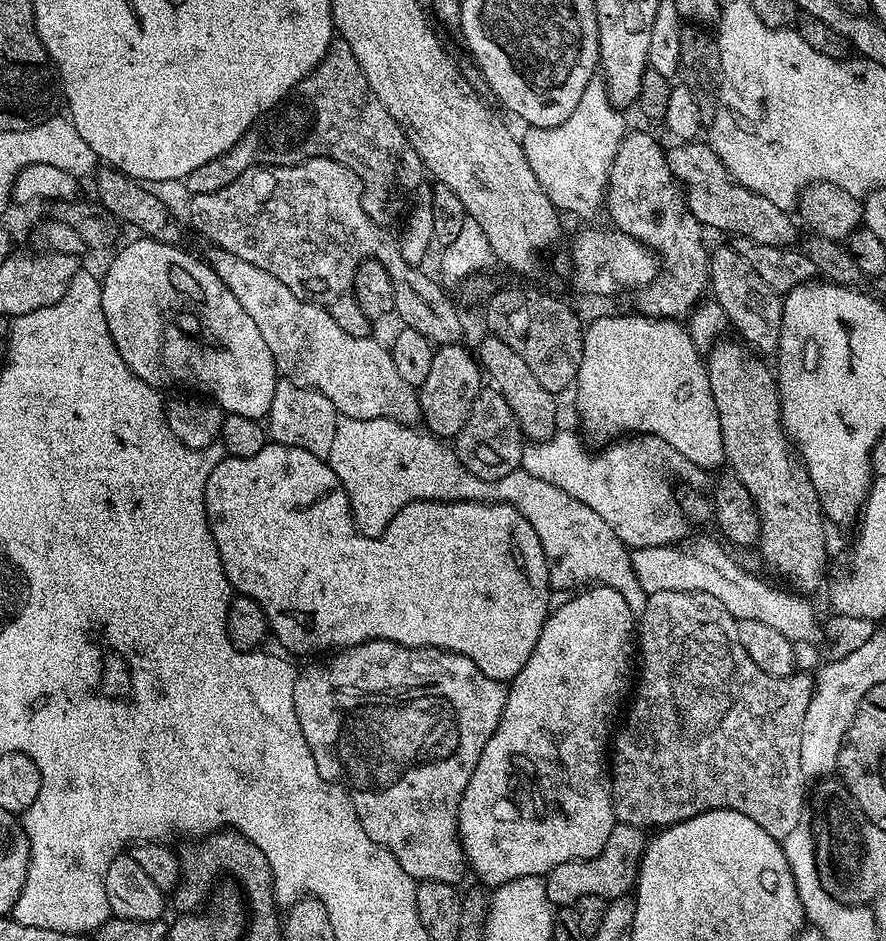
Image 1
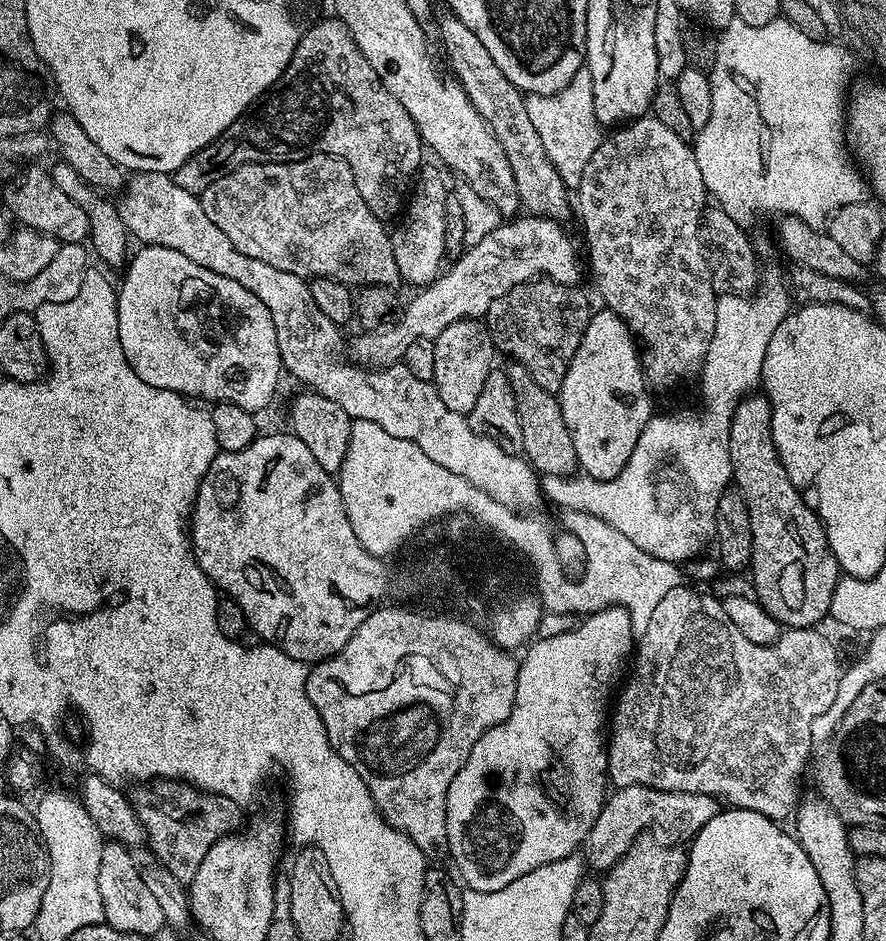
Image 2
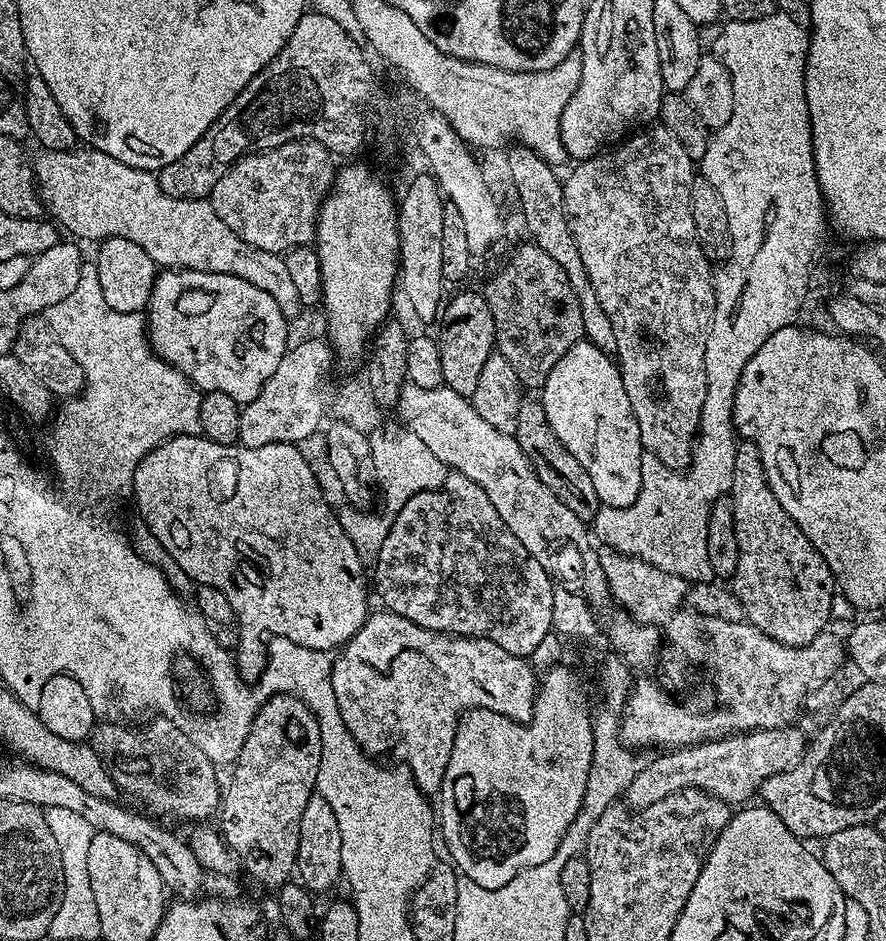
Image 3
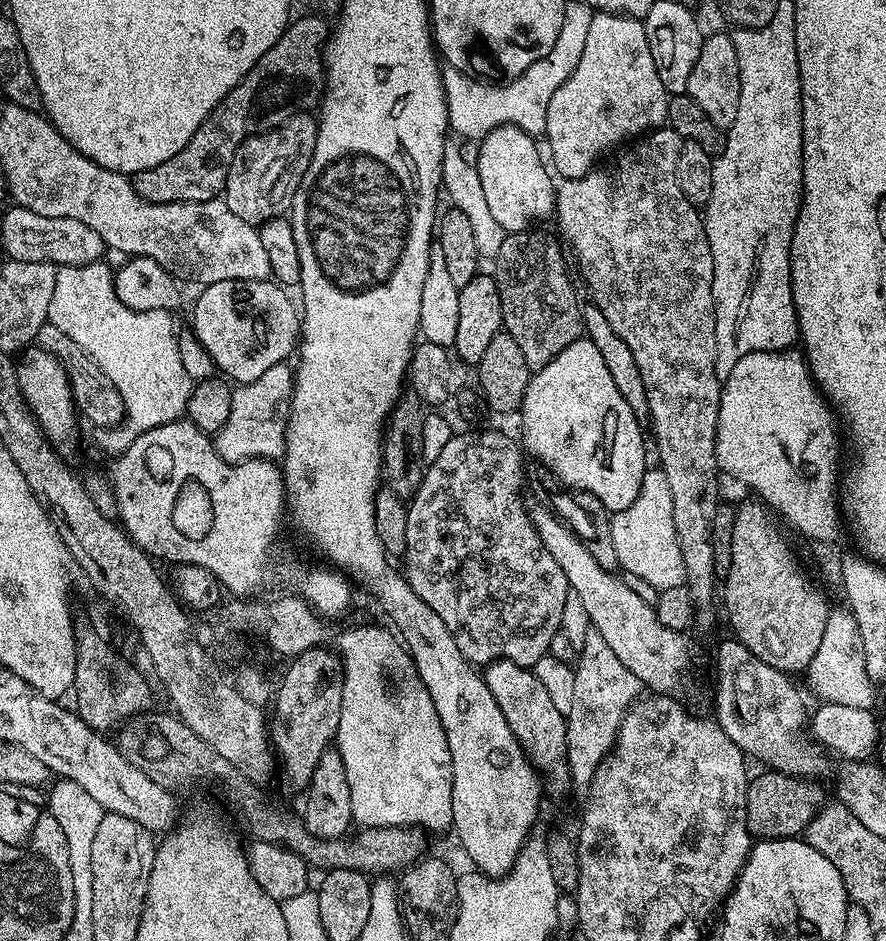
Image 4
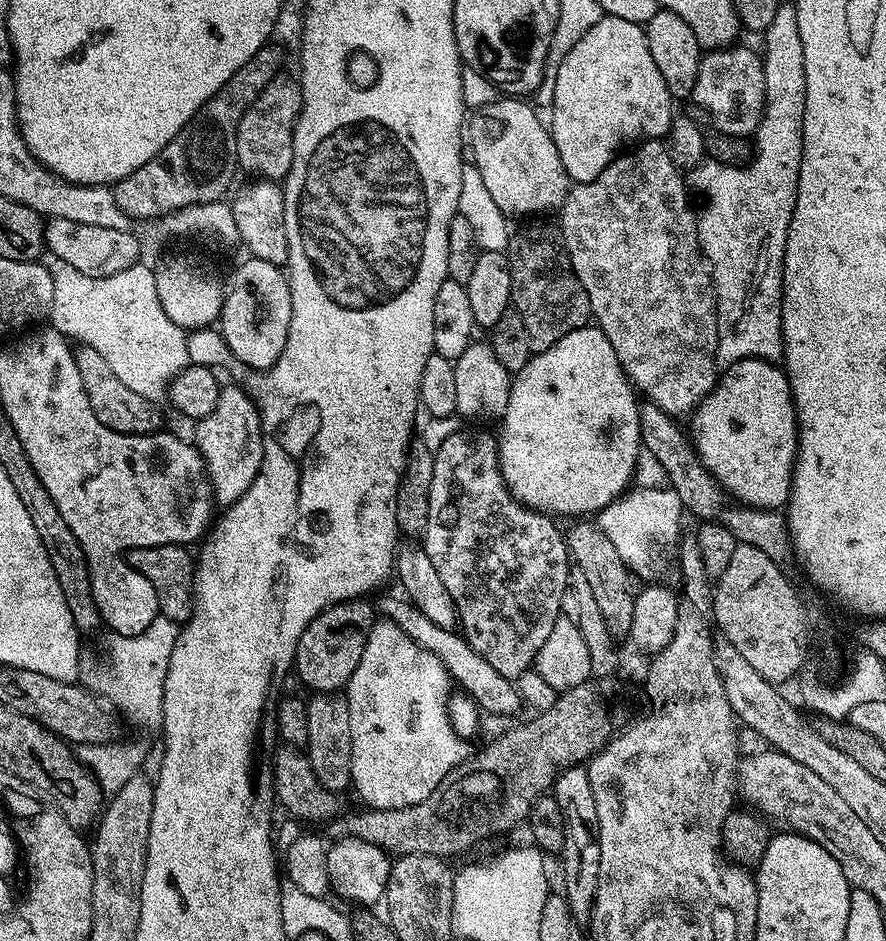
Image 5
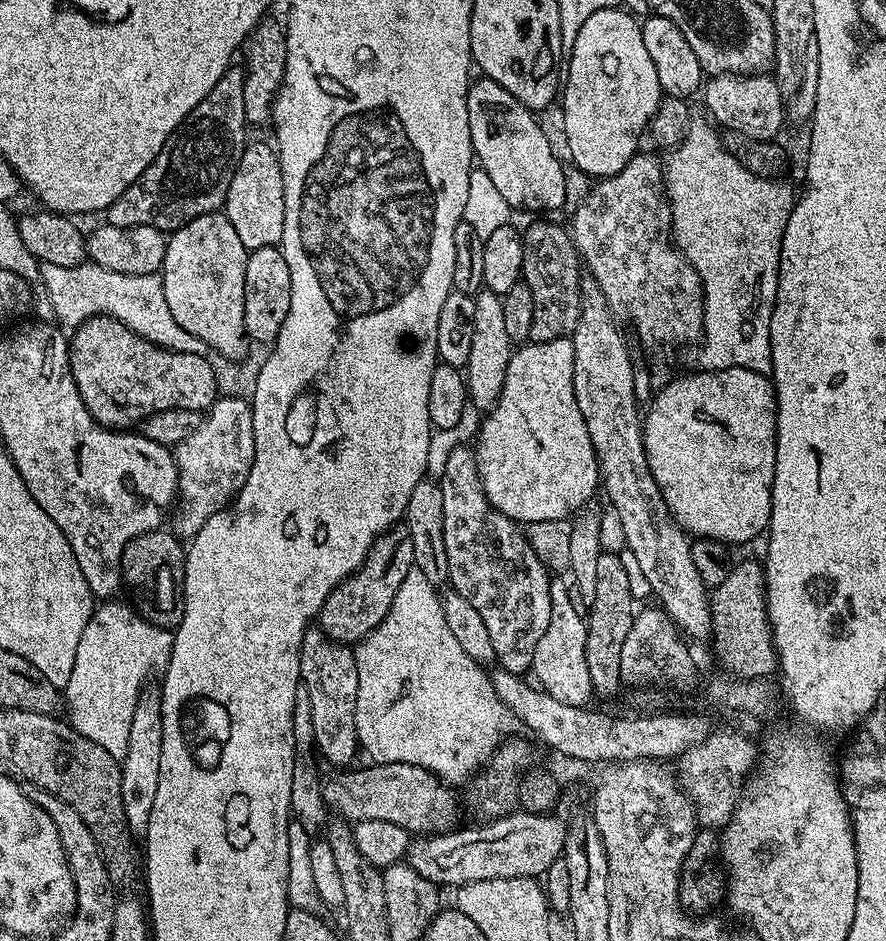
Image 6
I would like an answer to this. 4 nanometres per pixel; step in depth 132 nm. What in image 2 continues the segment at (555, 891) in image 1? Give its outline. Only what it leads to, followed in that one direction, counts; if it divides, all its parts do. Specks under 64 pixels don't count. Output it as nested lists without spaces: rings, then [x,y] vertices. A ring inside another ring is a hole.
[[[645,784],[617,788],[605,799],[594,826],[588,831],[582,845],[583,859],[589,869],[597,868],[600,874],[607,873],[647,833],[644,832],[647,828],[653,828],[661,841],[688,842],[702,826],[706,826],[706,822],[710,822],[710,818],[716,816],[717,811],[715,796],[667,792],[662,788],[648,788]]]

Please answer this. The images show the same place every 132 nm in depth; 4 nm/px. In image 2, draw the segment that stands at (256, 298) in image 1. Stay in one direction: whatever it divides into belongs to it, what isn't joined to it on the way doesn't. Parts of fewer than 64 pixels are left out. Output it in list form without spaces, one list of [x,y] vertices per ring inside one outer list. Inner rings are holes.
[[[137,172],[127,181],[123,189],[124,197],[118,200],[120,216],[127,231],[137,236],[141,245],[162,246],[170,250],[178,250],[178,254],[186,254],[190,262],[198,262],[198,266],[206,266],[206,270],[214,270],[214,274],[222,274],[222,278],[234,278],[238,286],[246,286],[250,294],[254,294],[270,310],[270,318],[274,318],[274,330],[278,334],[278,354],[285,373],[288,372],[296,380],[302,380],[311,391],[330,398],[330,402],[338,402],[342,410],[353,420],[374,422],[386,430],[386,434],[394,434],[394,438],[412,440],[418,450],[423,450],[429,458],[434,458],[438,466],[446,466],[446,470],[454,470],[454,474],[462,474],[466,482],[478,486],[478,490],[486,490],[490,498],[502,502],[508,508],[517,510],[536,510],[542,501],[542,480],[535,468],[528,463],[523,455],[502,450],[490,438],[478,434],[468,425],[468,417],[450,410],[442,398],[438,398],[438,390],[431,380],[414,378],[403,362],[391,364],[388,368],[362,368],[355,362],[340,364],[340,332],[341,329],[318,306],[312,297],[311,287],[305,277],[286,274],[286,270],[278,270],[278,266],[270,266],[266,262],[258,262],[258,258],[250,258],[250,254],[242,254],[218,230],[210,218],[206,218],[206,210],[202,210],[199,196],[190,194],[190,190],[182,190],[178,182],[167,172]]]

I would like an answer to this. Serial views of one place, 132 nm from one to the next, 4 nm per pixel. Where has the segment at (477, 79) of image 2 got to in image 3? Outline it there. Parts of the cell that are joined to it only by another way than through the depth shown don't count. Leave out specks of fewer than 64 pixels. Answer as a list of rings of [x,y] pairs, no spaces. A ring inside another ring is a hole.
[[[512,146],[507,152],[508,172],[512,175],[512,184],[516,187],[517,198],[520,199],[520,212],[524,215],[524,224],[532,235],[529,237],[538,247],[546,250],[546,254],[550,254],[550,258],[554,258],[558,266],[562,266],[562,274],[566,274],[578,298],[578,306],[582,310],[584,339],[601,348],[603,352],[615,353],[614,326],[610,326],[610,318],[606,315],[606,310],[602,310],[598,294],[594,294],[590,274],[586,274],[586,262],[582,262],[582,254],[578,254],[578,242],[574,242],[574,234],[568,225],[568,215],[564,205],[564,185],[561,177],[556,177],[557,169],[547,164],[532,148]]]

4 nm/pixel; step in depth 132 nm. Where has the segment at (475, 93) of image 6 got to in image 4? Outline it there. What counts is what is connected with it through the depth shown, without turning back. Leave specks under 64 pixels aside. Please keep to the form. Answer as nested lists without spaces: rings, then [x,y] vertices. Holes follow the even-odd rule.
[[[504,125],[484,136],[479,144],[474,163],[479,170],[489,211],[505,233],[525,231],[534,220],[549,217],[555,211],[556,184],[552,182],[547,165],[542,162],[535,137],[518,127]]]

